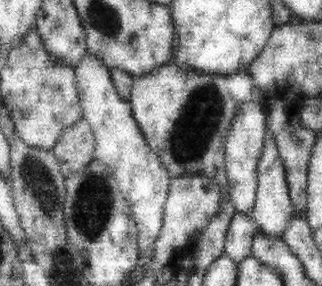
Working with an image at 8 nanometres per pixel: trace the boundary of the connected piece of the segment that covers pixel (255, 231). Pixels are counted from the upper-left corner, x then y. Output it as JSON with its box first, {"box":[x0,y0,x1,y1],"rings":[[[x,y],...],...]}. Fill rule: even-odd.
{"box":[223,209,259,262],"rings":[[[236,209],[223,240],[223,254],[232,262],[240,262],[252,254],[252,246],[259,235],[259,225],[251,213]]]}

